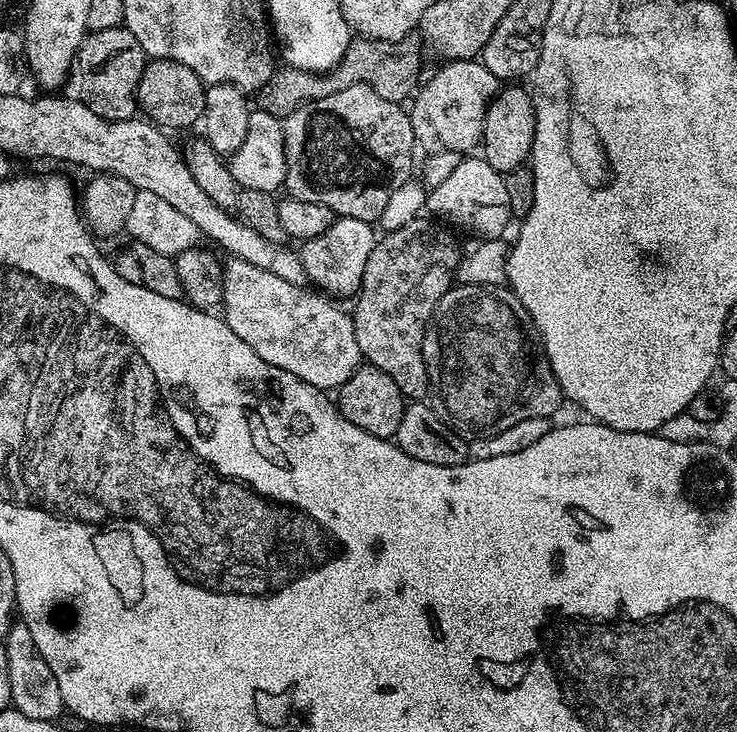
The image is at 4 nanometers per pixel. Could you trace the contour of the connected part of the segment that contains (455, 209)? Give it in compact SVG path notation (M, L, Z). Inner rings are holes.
M476 154L463 158L443 183L439 183L438 187L427 193L426 208L433 217L439 218L445 225L453 229L461 228L464 232L473 232L476 238L485 240L503 237L503 232L508 228L508 219L514 216L503 175L494 170L490 162Z

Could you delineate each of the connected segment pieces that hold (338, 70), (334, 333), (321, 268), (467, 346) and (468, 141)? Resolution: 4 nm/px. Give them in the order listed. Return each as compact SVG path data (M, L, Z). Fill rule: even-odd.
M356 38L349 44L346 54L331 72L321 74L287 66L281 67L281 72L280 69L273 71L272 77L258 90L259 111L283 118L310 100L326 98L330 94L338 94L338 90L346 90L346 86L359 84L370 86L370 90L376 91L382 98L390 98L397 102L407 101L417 91L422 80L420 48L422 52L421 41L416 38L402 40Z
M229 259L224 264L222 318L270 366L278 366L315 388L338 390L362 363L352 317L335 308L327 295L306 289L266 274L266 270L250 266L250 262Z
M345 216L337 218L326 234L318 234L318 238L310 238L299 245L300 261L308 280L316 283L313 285L329 297L355 297L366 270L366 258L370 258L370 250L374 250L377 239L377 229L369 221Z
M456 284L449 288L447 294L437 302L436 309L432 315L432 323L424 329L424 346L422 349L424 353L424 368L428 372L430 407L436 411L438 418L442 418L442 422L446 422L446 426L450 426L465 440L471 442L478 438L486 438L490 434L502 434L502 430L506 430L509 426L515 426L516 423L522 422L526 418L542 418L543 416L552 418L555 417L555 412L559 410L560 400L562 401L560 383L550 366L547 356L544 355L543 347L537 343L531 331L529 331L530 333L527 332L527 328L530 328L530 317L526 306L522 306L520 299L507 286L499 284L483 284L482 286Z
M476 58L471 60L449 60L441 63L441 65L441 68L429 80L427 77L419 85L418 91L411 97L410 115L414 126L414 138L417 145L428 154L438 151L458 151L468 154L475 149L472 148L475 144L477 147L481 143L480 135L484 129L488 104L500 91L502 81L494 78L494 74L490 74L490 70L486 70L484 63Z

